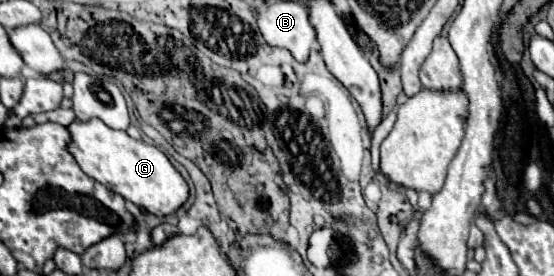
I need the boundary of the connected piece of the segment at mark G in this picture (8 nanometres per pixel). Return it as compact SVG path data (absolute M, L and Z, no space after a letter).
M97 118L87 122L75 120L67 126L67 130L71 134L67 148L81 170L135 206L155 216L167 216L187 200L189 188L183 176L173 168L169 158L157 146L145 144L143 140L133 140L125 130L113 130Z

